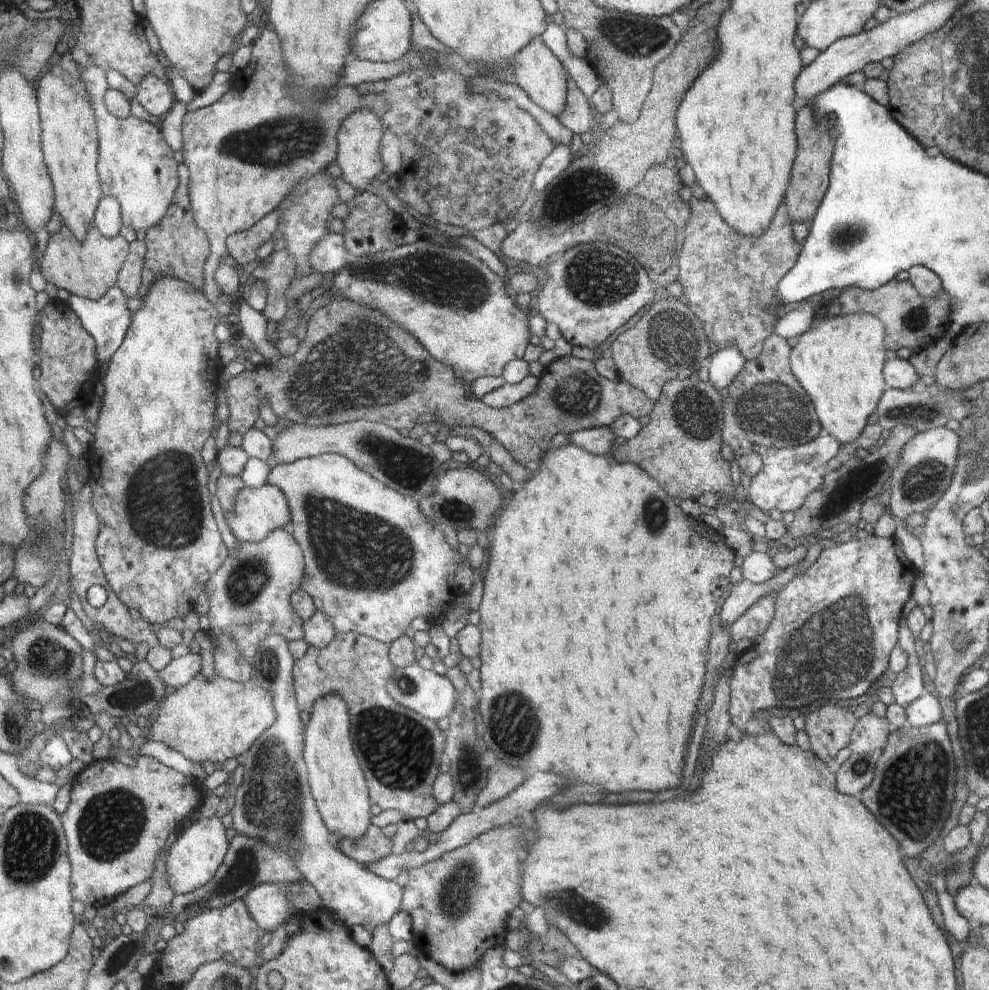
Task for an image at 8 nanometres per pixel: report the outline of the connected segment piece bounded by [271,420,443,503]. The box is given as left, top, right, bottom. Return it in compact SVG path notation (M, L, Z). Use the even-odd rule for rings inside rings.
M356 420L352 424L348 422L336 426L292 424L290 428L278 432L278 436L272 441L272 453L271 461L275 464L289 464L299 459L319 457L323 453L346 456L375 480L418 503L423 499L431 499L435 485L443 476L442 466L434 460L435 455L429 446L402 436L400 432L396 432L396 428L376 424L374 420Z

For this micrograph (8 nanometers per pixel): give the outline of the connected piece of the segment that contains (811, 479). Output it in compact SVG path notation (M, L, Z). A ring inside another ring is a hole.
M824 429L814 440L801 446L783 448L763 448L761 452L762 470L754 478L749 478L748 497L760 510L768 514L770 510L780 510L784 512L796 512L806 496L820 488L826 472L829 472L828 461L832 460L840 449L840 442L832 438Z

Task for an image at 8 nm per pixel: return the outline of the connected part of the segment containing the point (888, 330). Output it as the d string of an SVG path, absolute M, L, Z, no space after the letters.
M890 280L884 286L872 290L862 290L858 287L846 287L838 298L831 300L825 307L828 316L846 316L850 314L872 314L874 318L884 324L884 348L893 354L901 348L908 348L912 353L918 350L926 350L942 339L947 332L950 317L950 301L948 294L944 290L936 298L922 298L914 289L909 280Z

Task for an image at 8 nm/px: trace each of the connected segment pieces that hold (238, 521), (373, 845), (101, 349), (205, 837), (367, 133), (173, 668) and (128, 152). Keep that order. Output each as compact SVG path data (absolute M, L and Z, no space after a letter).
M265 483L260 488L246 486L238 496L235 509L228 512L225 518L230 531L239 542L258 544L258 542L264 541L268 534L274 533L278 529L284 529L290 524L291 508L278 487Z
M374 826L367 830L367 834L362 840L346 840L342 839L338 842L338 850L342 854L347 855L355 862L366 864L374 864L382 858L386 858L391 854L393 838L384 836L381 828Z
M120 286L109 289L107 295L98 301L82 299L77 295L71 295L67 299L68 306L82 320L83 327L86 328L88 334L95 339L98 362L101 364L108 363L112 359L114 352L120 349L128 328L130 328L133 313L128 308L128 301L126 292Z
M204 817L201 820L192 821L191 826L170 843L168 856L166 856L165 871L175 894L192 893L194 890L207 885L215 877L219 867L226 860L226 855L230 849L226 833L227 830L220 818Z
M358 110L343 122L338 136L338 166L342 178L357 191L364 192L364 188L376 178L382 170L383 158L381 157L383 124L378 115L370 110Z
M199 651L191 652L182 658L176 658L158 672L169 690L185 686L201 671L205 656Z
M89 65L80 72L80 78L86 84L87 99L95 110L100 148L98 171L102 180L103 198L116 198L122 226L129 226L135 232L151 229L163 221L175 199L179 167L174 160L174 152L164 142L160 129L154 123L133 115L120 119L104 108L104 92L108 84L106 72L102 68Z

